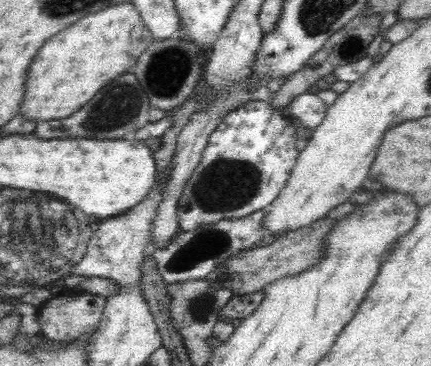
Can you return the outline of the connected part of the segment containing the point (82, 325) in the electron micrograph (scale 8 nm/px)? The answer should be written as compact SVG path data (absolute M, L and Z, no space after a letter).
M94 294L54 295L38 309L40 335L52 341L70 342L94 333L106 301L106 297Z

